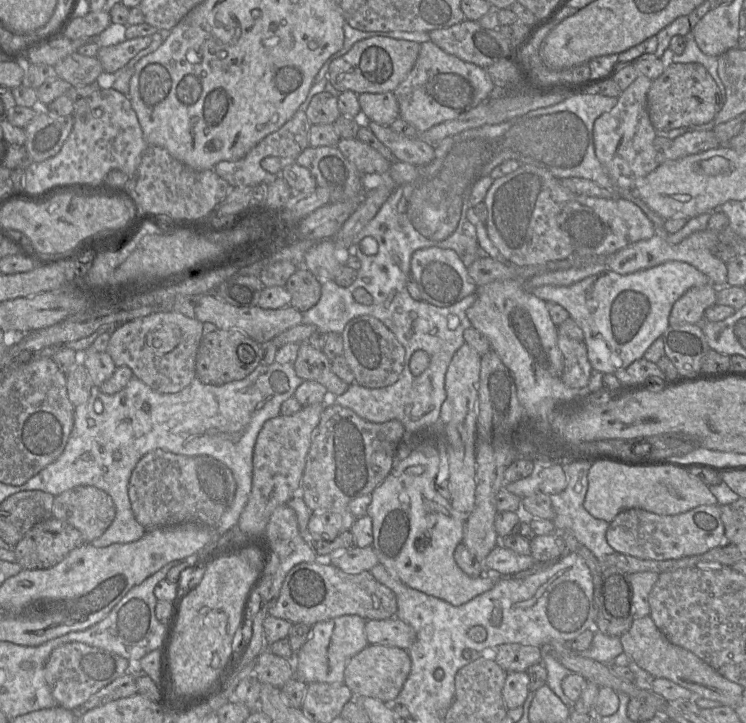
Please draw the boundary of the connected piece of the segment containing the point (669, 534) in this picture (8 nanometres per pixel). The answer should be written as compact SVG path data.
M701 505L687 512L662 516L632 508L609 523L606 540L614 551L643 560L673 560L704 554L724 541L719 505Z

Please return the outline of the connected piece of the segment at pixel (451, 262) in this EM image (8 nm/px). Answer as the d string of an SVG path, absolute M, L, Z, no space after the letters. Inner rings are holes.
M439 247L419 249L413 253L410 278L417 283L422 300L438 307L451 306L466 296L475 294L478 288L457 253Z

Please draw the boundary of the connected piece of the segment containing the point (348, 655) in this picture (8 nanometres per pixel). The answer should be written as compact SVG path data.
M342 615L314 624L310 637L294 655L296 677L303 679L306 683L344 683L344 671L347 663L369 645L365 624L366 620L358 615Z

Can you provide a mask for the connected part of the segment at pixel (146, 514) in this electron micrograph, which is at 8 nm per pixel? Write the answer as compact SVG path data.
M161 449L144 455L133 469L128 496L137 522L146 530L199 523L216 529L236 492L232 471L210 456L184 456Z

